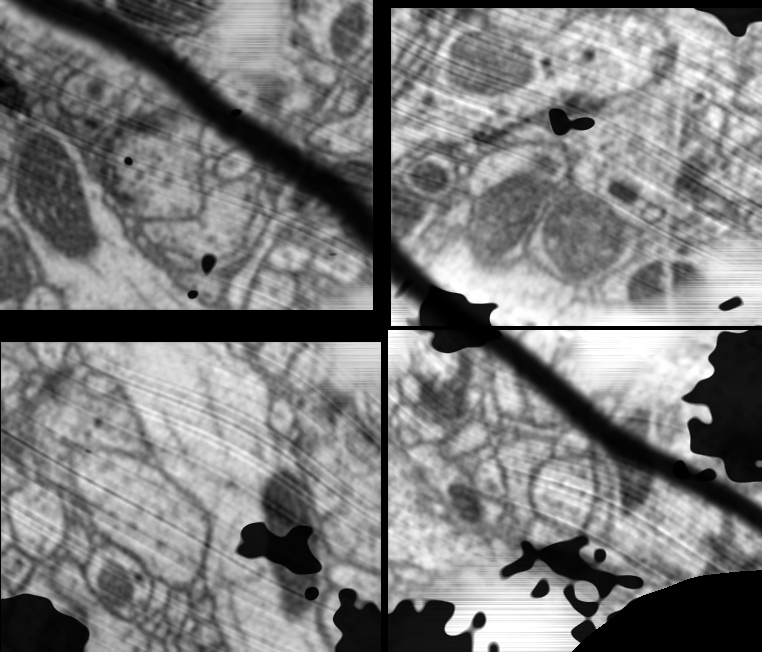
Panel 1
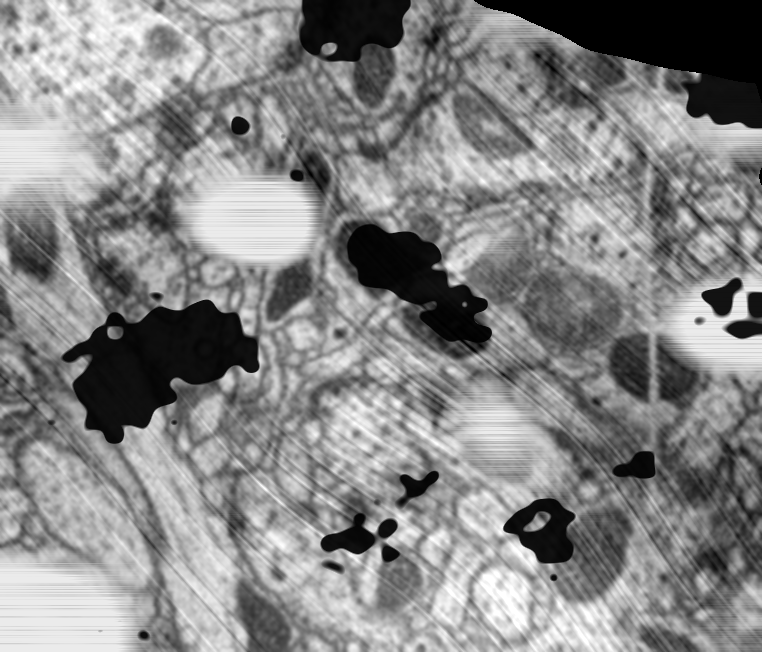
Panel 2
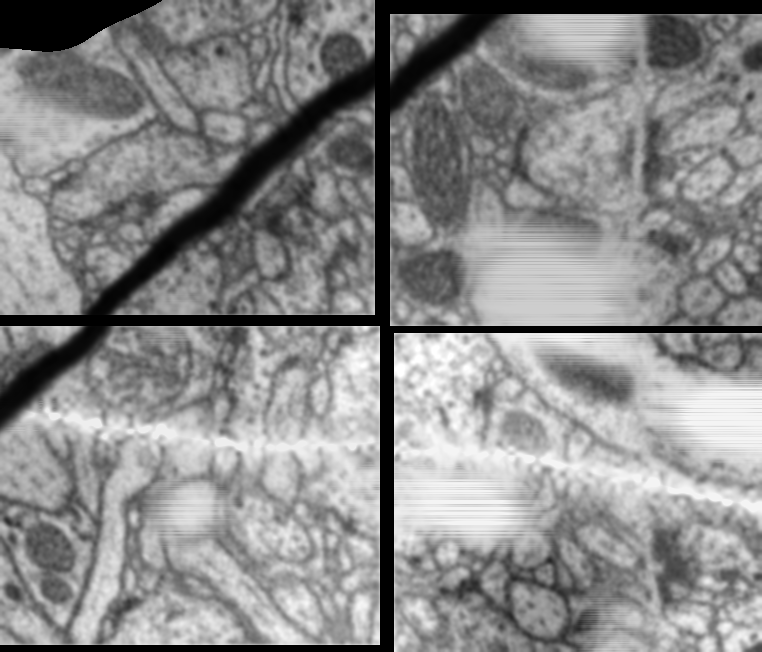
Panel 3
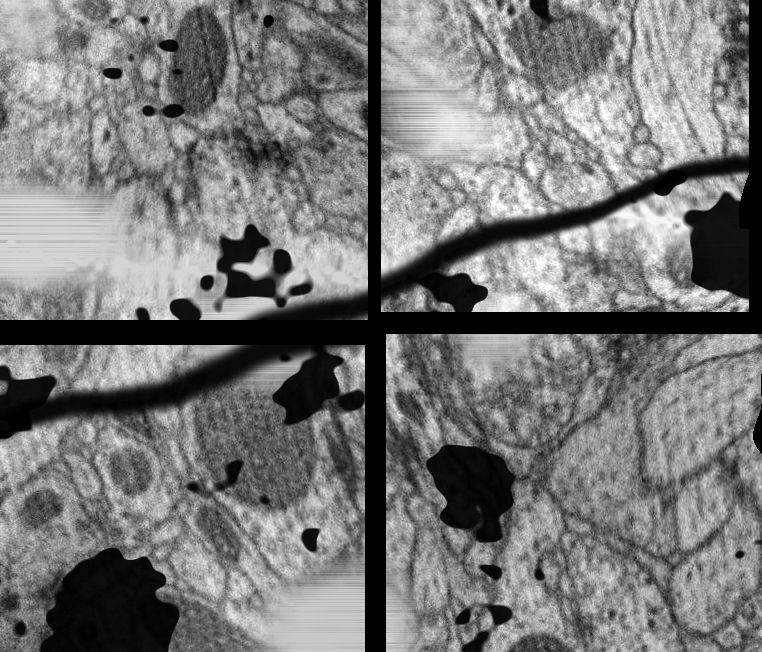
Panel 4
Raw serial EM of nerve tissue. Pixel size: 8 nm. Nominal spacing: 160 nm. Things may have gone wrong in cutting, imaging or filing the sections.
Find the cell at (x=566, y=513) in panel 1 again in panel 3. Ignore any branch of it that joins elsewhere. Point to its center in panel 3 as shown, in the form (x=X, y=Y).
(x=540, y=614)

